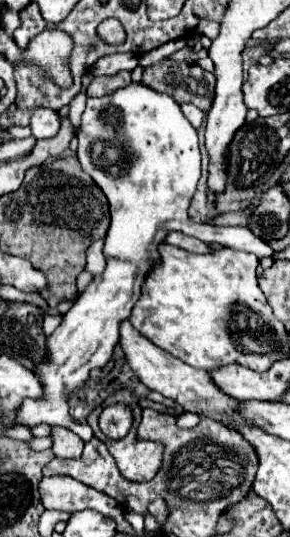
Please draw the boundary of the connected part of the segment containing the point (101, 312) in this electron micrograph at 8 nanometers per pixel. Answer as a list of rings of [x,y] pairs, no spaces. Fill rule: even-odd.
[[[130,83],[124,89],[118,89],[114,95],[106,97],[90,97],[86,103],[86,111],[82,115],[82,125],[78,129],[78,161],[80,167],[94,179],[94,183],[104,191],[104,195],[110,201],[110,215],[112,223],[104,241],[104,257],[106,257],[106,269],[104,273],[92,277],[90,285],[80,293],[80,297],[74,301],[70,311],[62,317],[60,327],[54,331],[52,337],[48,337],[48,353],[44,363],[36,367],[36,377],[44,385],[44,399],[26,399],[22,409],[18,409],[16,423],[26,423],[28,429],[32,429],[38,423],[48,425],[60,425],[66,429],[76,431],[79,437],[88,442],[92,439],[92,429],[87,423],[76,423],[68,413],[68,393],[82,387],[88,379],[90,369],[104,367],[114,351],[114,345],[118,343],[118,329],[120,323],[130,317],[130,311],[134,303],[140,297],[140,289],[144,283],[144,277],[152,271],[156,263],[160,263],[158,245],[164,243],[166,235],[170,231],[180,231],[184,235],[192,235],[206,243],[222,243],[230,249],[240,249],[246,253],[254,253],[258,257],[274,257],[274,249],[258,239],[248,227],[214,227],[206,229],[204,225],[198,225],[190,221],[188,207],[196,193],[196,183],[200,179],[200,147],[198,147],[198,135],[196,129],[190,125],[190,121],[182,115],[180,105],[164,95],[156,93],[140,83]],[[108,141],[122,143],[122,147],[130,153],[130,161],[108,161],[104,157],[104,151],[108,151]]]

